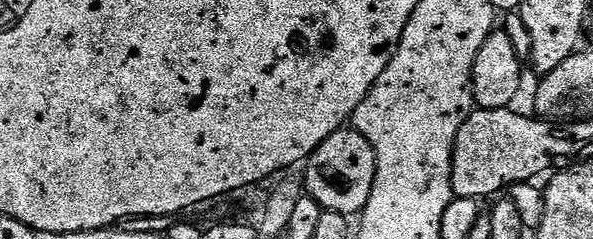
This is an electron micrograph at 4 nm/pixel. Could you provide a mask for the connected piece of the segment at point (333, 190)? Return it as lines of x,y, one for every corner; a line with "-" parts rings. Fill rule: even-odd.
343,126
330,134
307,160
305,191
325,211
357,215
371,196
376,158
373,146
362,134
352,126

